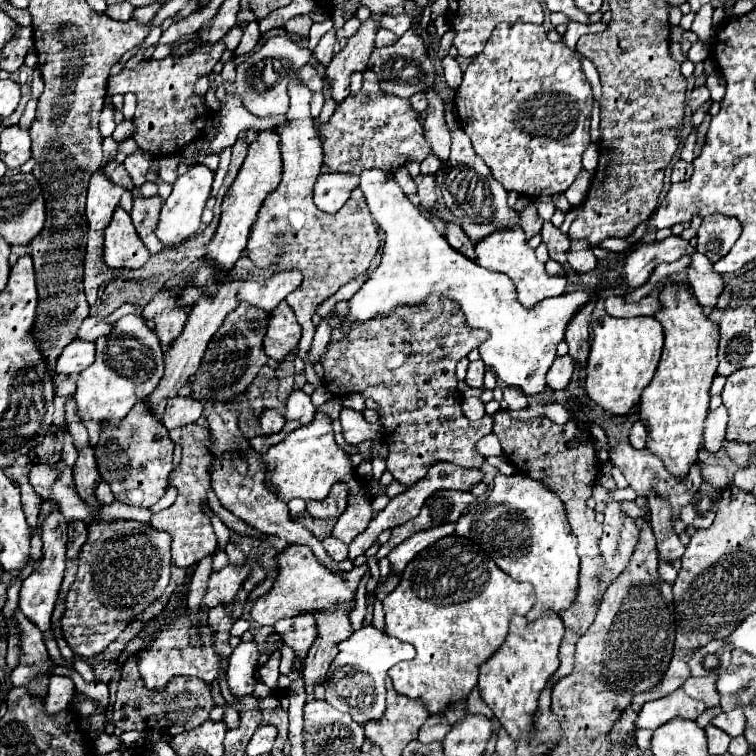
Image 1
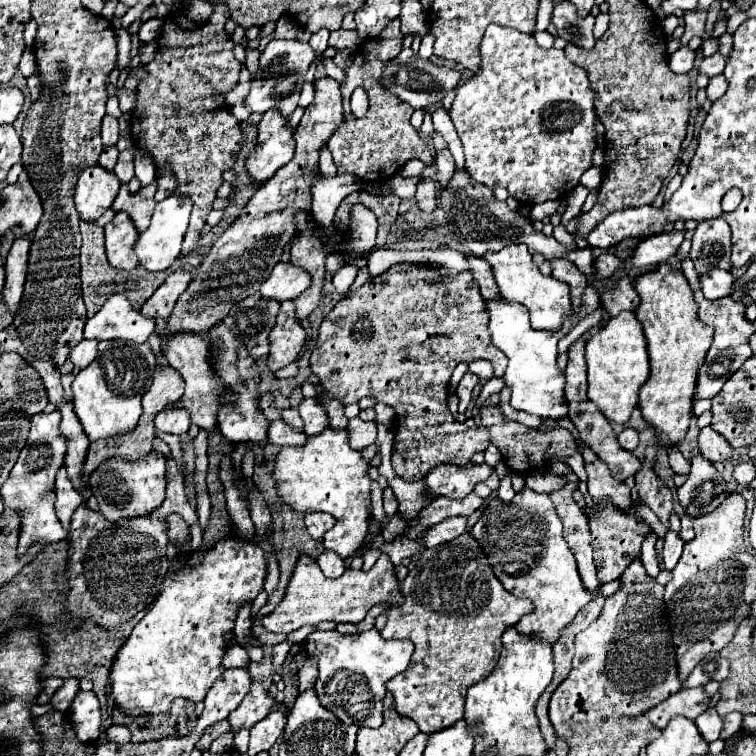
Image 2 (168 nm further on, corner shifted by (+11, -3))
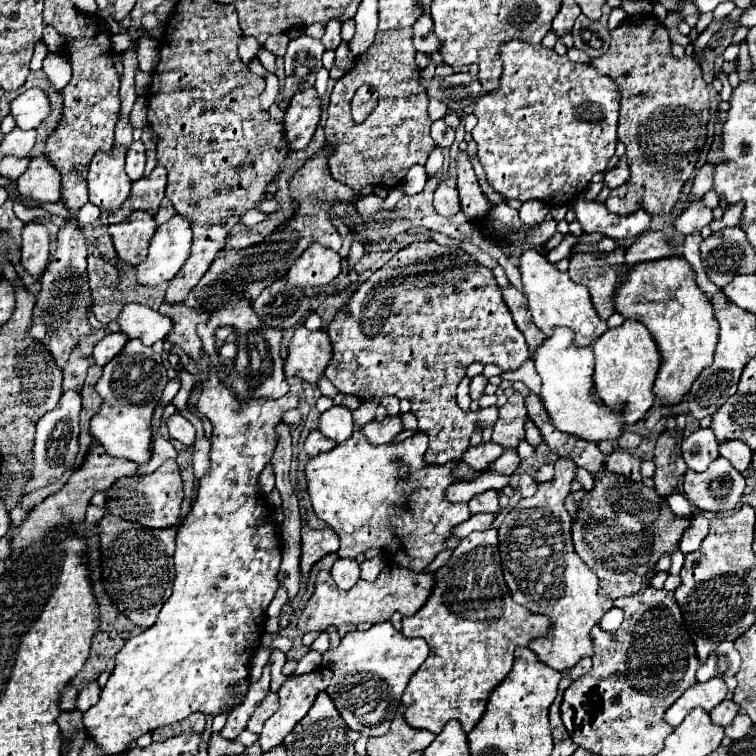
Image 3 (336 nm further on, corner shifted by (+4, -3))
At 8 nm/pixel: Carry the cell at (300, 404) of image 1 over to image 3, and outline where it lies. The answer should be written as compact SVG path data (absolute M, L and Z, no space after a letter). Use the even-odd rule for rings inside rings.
M333 405L331 409L323 411L319 417L319 431L337 443L345 441L353 431L351 411L343 405Z

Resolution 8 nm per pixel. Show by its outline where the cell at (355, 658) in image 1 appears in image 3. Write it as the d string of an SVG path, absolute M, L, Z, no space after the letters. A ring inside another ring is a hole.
M389 621L377 623L369 631L347 633L337 647L323 653L323 665L331 665L333 669L327 695L333 699L347 727L367 737L383 735L389 731L409 677L421 667L427 655L429 647L425 639L403 637Z

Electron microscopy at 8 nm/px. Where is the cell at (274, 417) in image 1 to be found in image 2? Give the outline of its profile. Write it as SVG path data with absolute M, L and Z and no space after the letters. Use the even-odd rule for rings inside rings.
M280 419L280 421L272 421L272 425L268 429L268 441L276 443L276 445L284 445L284 447L296 447L296 445L304 445L308 441L308 437L302 431L296 431L294 427L286 425Z

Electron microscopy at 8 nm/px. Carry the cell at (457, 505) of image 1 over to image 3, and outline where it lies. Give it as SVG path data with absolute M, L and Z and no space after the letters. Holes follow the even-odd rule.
M487 490L469 501L471 513L495 513L499 510L499 492Z

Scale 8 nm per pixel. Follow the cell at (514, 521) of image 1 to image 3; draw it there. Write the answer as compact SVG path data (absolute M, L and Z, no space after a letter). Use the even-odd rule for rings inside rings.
M559 457L554 463L554 470L551 481L541 483L533 497L523 499L507 513L497 533L503 575L511 597L529 611L549 615L551 619L547 635L531 641L529 649L535 651L549 667L565 671L581 657L593 655L589 631L611 609L613 601L597 593L597 577L575 553L571 541L573 519L565 511L563 499L571 493L569 483L575 477L575 463L567 457Z

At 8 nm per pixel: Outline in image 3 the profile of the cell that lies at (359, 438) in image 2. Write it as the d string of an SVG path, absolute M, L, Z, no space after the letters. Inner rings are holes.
M387 417L385 421L371 421L371 423L363 425L363 435L367 437L367 441L371 441L371 445L391 443L393 437L401 431L403 431L403 427L401 427L399 417Z

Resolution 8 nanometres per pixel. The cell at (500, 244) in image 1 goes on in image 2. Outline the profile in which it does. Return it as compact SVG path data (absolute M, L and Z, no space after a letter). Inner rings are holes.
M510 245L508 249L502 249L498 253L484 255L484 259L492 263L492 271L496 275L496 283L500 287L502 297L512 303L522 303L530 311L530 323L534 329L562 329L566 315L572 313L570 287L554 277L544 277L534 265L526 245Z

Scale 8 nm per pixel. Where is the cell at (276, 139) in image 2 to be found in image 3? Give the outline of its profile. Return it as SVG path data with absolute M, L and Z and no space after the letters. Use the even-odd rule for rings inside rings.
M313 87L299 91L293 97L283 117L283 125L285 125L283 135L287 137L287 147L291 153L301 151L309 145L315 127L319 123L319 115L321 115L321 101L317 99Z

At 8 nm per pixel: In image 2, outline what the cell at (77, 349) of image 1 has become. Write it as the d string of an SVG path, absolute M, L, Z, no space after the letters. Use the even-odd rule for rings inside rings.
M80 341L80 345L76 345L70 353L70 359L72 363L76 365L76 369L84 369L88 367L94 359L96 359L96 353L98 353L98 341Z

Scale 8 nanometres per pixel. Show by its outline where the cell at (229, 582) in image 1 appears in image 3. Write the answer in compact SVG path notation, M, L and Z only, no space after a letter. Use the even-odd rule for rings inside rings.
M209 371L209 379L203 381L203 391L201 391L201 397L197 401L197 409L209 417L211 425L213 425L213 437L211 437L211 471L209 475L205 475L199 483L199 491L197 491L197 499L187 515L187 519L181 523L181 527L177 529L177 547L175 547L175 553L173 553L173 559L175 559L175 581L173 581L173 593L171 597L163 603L161 611L159 611L159 617L155 621L155 625L151 625L149 629L145 629L143 633L131 637L131 641L127 641L121 651L117 653L115 657L115 669L105 685L105 689L101 691L101 699L97 705L93 705L89 711L85 711L83 715L83 725L87 729L87 733L91 735L91 739L101 745L101 749L105 751L105 755L111 755L111 753L123 753L137 737L141 737L143 733L147 731L153 731L157 727L163 727L163 725L171 725L171 723L177 723L177 721L183 721L189 713L193 711L201 711L201 713L213 713L213 715L219 715L225 705L227 705L227 699L229 699L229 693L231 693L231 685L237 683L239 679L247 679L249 677L249 661L253 657L253 653L257 651L257 645L259 645L259 637L263 633L263 625L265 625L265 617L267 617L267 607L269 603L273 601L275 593L277 593L277 571L279 571L279 565L281 565L281 543L279 543L279 535L277 535L277 529L275 529L275 519L273 519L273 511L267 507L265 503L265 497L259 493L257 489L257 477L259 473L263 471L263 467L269 463L271 455L273 455L273 449L275 449L275 443L277 443L277 435L275 435L275 425L281 421L281 415L287 411L287 409L295 409L297 407L297 397L293 395L285 395L285 397L279 397L279 399L259 399L259 401L249 401L249 403L239 403L231 389L223 387L217 379L215 373Z

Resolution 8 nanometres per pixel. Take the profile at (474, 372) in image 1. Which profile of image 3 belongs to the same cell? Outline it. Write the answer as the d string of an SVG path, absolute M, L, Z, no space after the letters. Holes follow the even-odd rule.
M477 375L471 379L471 385L469 385L469 395L471 399L479 399L485 391L485 385L487 385L487 379L483 375Z

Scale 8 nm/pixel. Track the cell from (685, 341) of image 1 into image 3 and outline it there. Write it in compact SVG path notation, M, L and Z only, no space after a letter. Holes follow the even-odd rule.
M665 257L665 259L655 259L649 263L639 263L631 267L631 273L627 275L627 279L621 281L615 289L615 309L625 319L633 319L633 317L641 319L641 323L653 335L661 353L661 367L653 385L653 393L661 403L667 403L667 407L677 405L683 399L683 395L691 389L699 373L707 365L711 365L713 355L715 355L715 345L719 341L719 323L713 317L711 301L697 287L691 265L683 257Z

